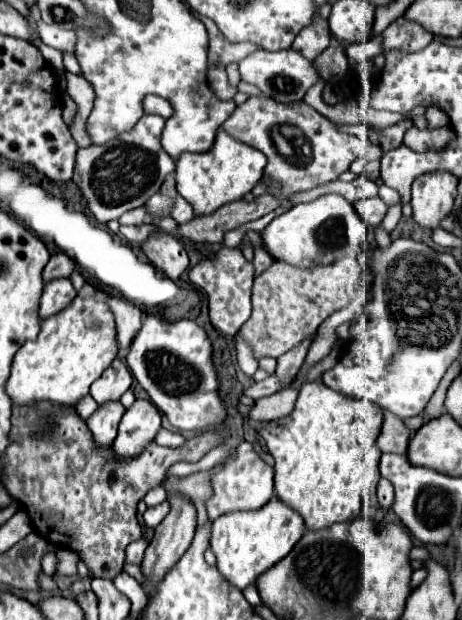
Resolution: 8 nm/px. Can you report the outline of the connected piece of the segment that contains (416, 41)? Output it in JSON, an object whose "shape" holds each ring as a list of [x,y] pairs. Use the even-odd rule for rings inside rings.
{"shape":[[[406,18],[394,20],[384,32],[382,32],[382,50],[400,50],[400,52],[416,52],[428,46],[434,36],[426,32],[420,24],[408,22]]]}

